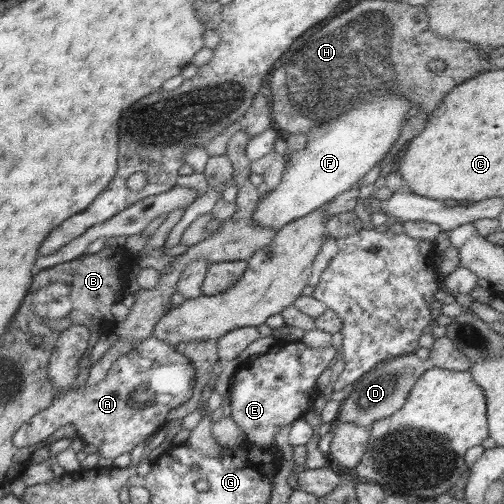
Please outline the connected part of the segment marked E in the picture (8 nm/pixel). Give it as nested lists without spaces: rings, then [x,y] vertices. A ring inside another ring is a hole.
[[[277,341],[265,353],[259,354],[259,357],[248,368],[241,368],[239,371],[236,371],[229,393],[230,417],[246,435],[246,442],[255,446],[269,446],[273,442],[273,436],[277,434],[280,428],[303,416],[307,408],[312,406],[313,398],[318,393],[314,385],[317,376],[330,366],[329,360],[338,357],[338,355],[339,350],[335,349],[332,345],[317,352],[301,343],[301,341],[291,343]]]

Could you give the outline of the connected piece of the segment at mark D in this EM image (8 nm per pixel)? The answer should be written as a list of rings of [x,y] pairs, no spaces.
[[[414,353],[402,354],[377,363],[358,378],[346,399],[341,401],[337,421],[362,426],[369,432],[373,422],[402,407],[413,383],[430,367],[429,360],[422,360]]]

